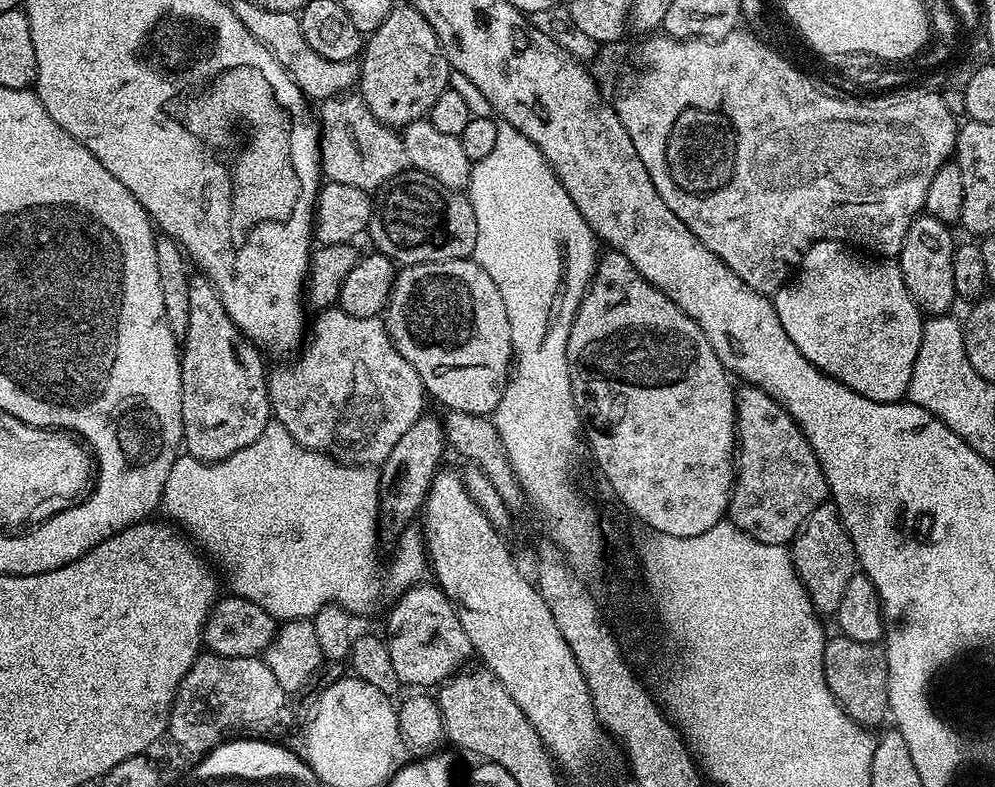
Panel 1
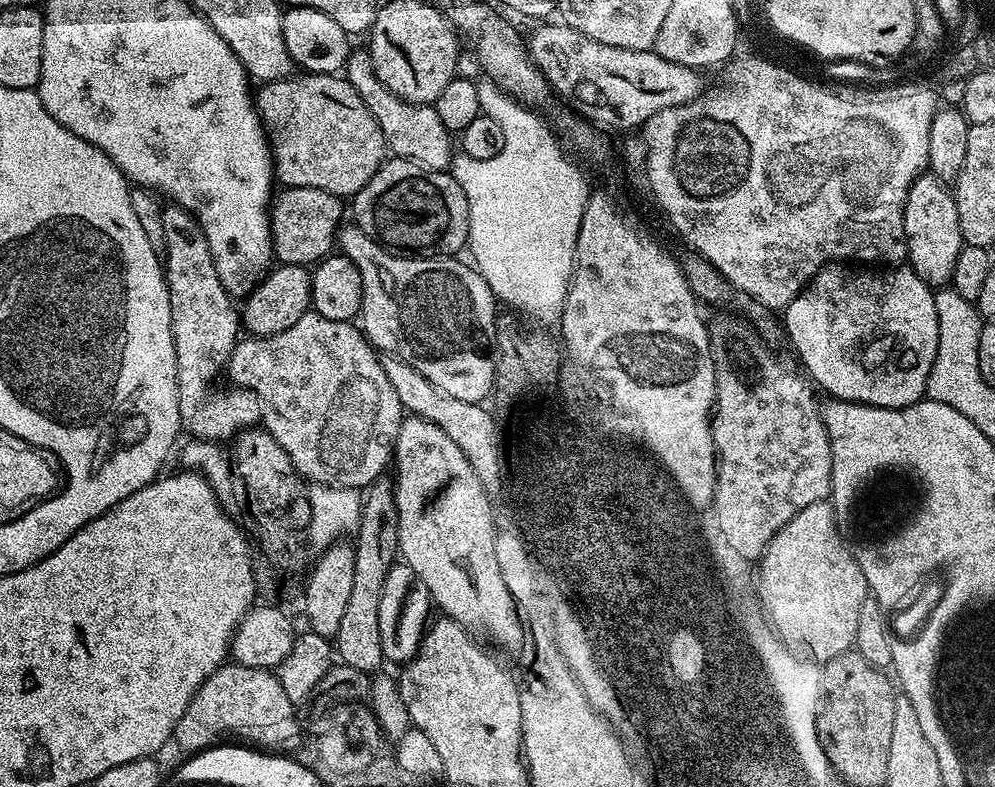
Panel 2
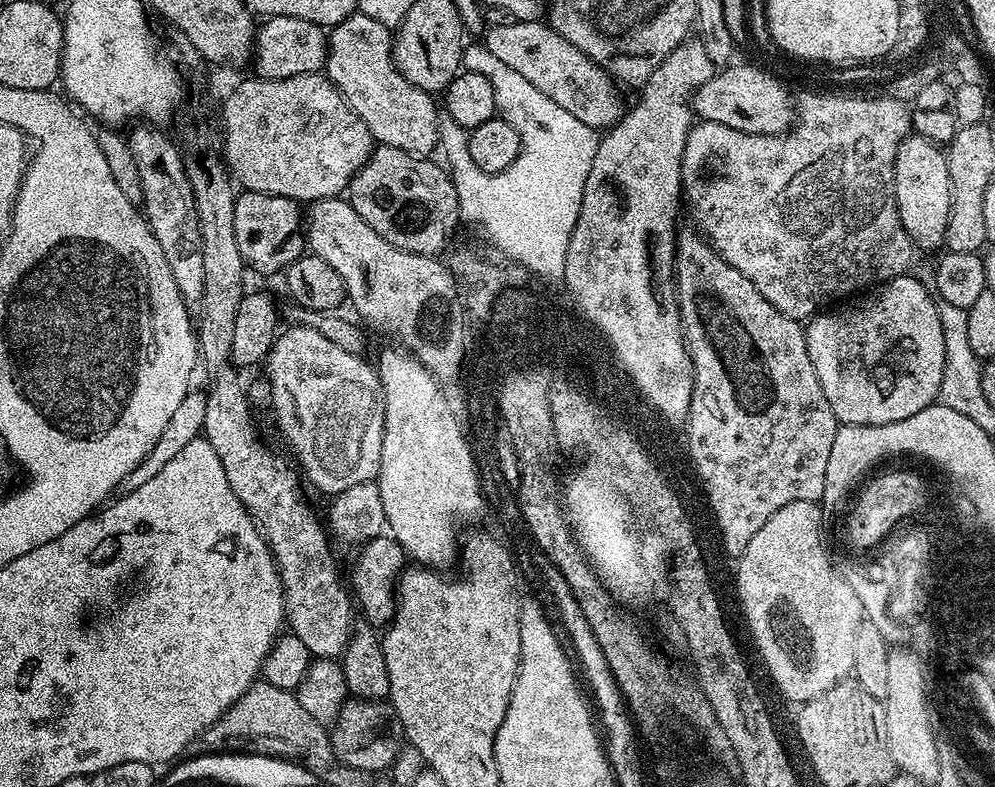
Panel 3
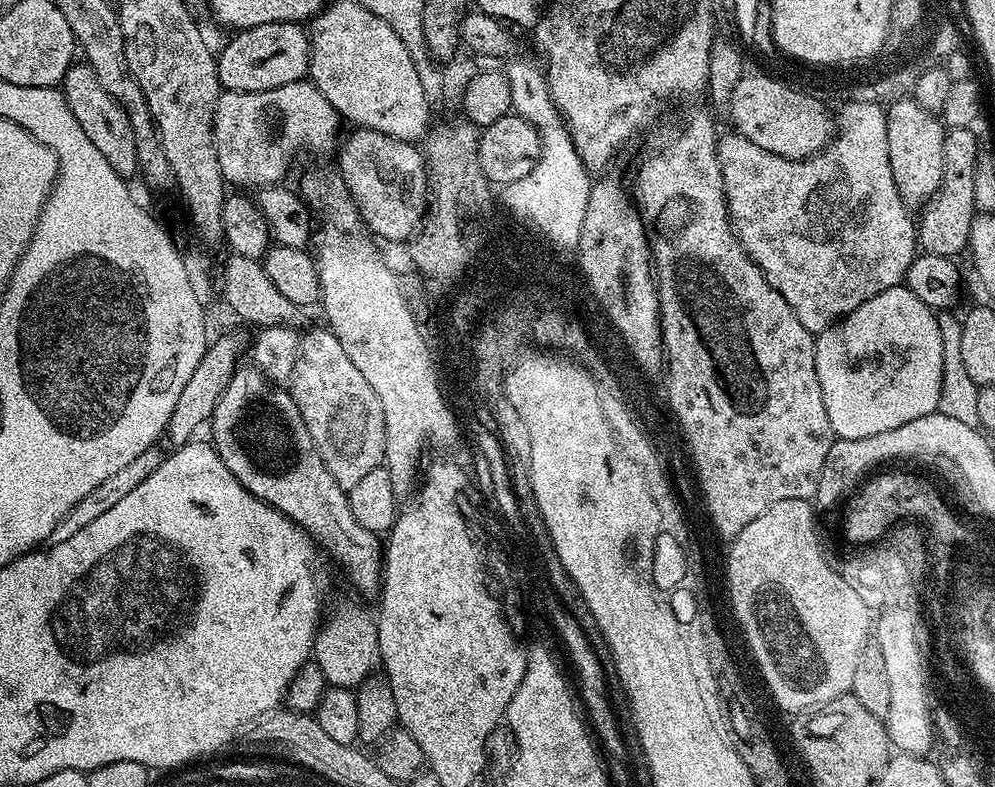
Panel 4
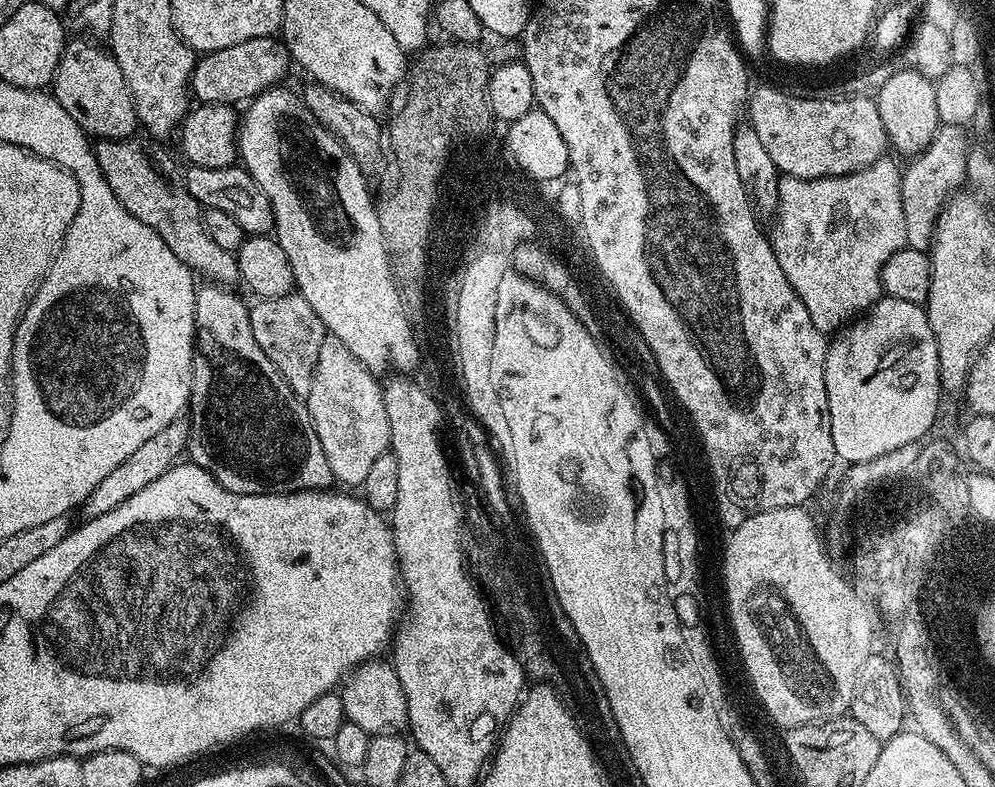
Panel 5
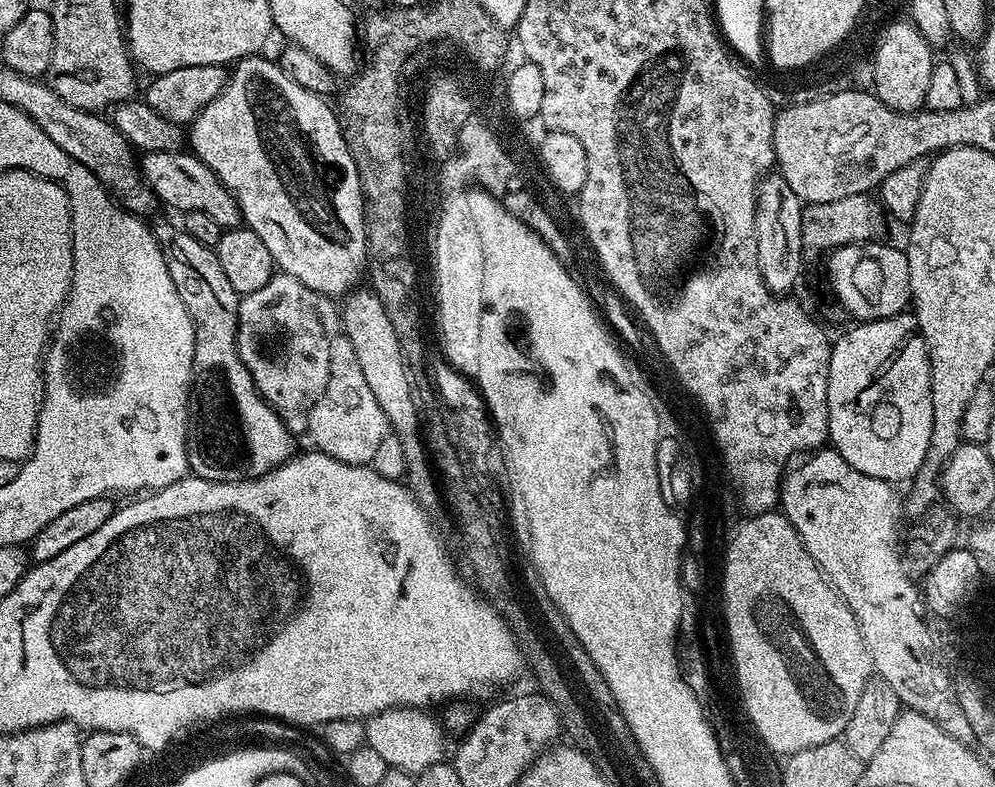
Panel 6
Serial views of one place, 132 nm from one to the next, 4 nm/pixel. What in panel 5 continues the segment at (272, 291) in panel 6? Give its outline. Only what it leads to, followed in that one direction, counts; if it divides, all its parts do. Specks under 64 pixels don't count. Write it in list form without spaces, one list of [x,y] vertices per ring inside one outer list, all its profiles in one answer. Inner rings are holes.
[[[299,294],[269,300],[257,299],[255,303],[248,313],[254,330],[254,342],[262,346],[262,354],[274,362],[280,377],[292,387],[292,391],[301,398],[307,397],[318,366],[318,350],[322,350],[326,335],[322,318],[314,314],[310,302],[306,302],[306,298]]]

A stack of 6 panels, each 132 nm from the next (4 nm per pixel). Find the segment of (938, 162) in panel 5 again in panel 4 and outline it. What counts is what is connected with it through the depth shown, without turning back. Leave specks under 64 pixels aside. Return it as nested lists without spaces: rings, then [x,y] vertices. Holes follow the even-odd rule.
[[[948,128],[944,134],[944,165],[942,166],[942,182],[940,188],[932,195],[932,199],[927,204],[923,205],[922,211],[918,216],[918,244],[924,252],[929,252],[935,256],[951,256],[953,258],[959,257],[959,252],[962,253],[969,247],[968,239],[971,236],[971,222],[973,217],[977,214],[974,194],[974,168],[975,168],[975,152],[976,152],[976,139],[973,134],[970,134],[970,130],[967,128]]]

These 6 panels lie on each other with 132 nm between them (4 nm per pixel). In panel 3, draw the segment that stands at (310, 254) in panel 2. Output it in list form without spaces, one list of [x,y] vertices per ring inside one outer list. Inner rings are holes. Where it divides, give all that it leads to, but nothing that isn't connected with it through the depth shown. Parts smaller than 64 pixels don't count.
[[[241,191],[234,206],[234,238],[238,238],[238,250],[245,265],[256,272],[276,272],[287,269],[302,255],[306,248],[306,232],[302,227],[302,208],[295,200],[285,196],[267,196],[265,192]]]

